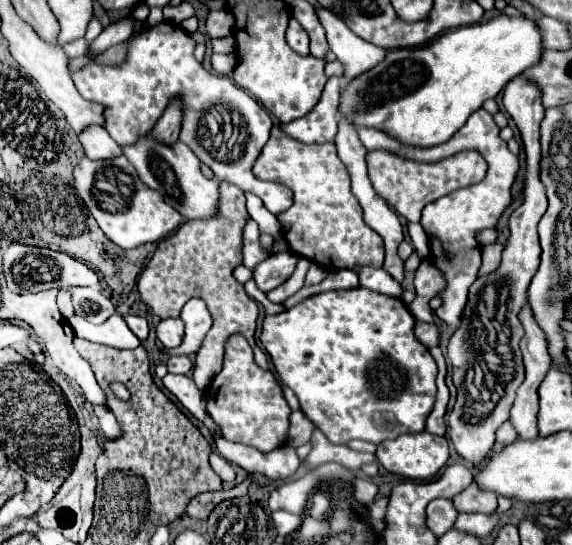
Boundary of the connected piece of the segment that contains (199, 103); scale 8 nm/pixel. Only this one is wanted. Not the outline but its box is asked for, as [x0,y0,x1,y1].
[72,21,292,214]

